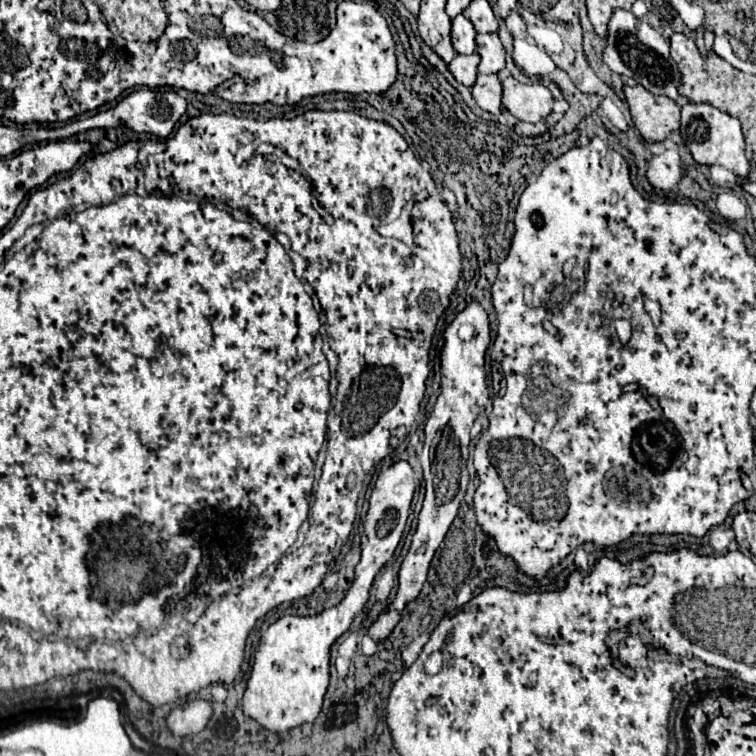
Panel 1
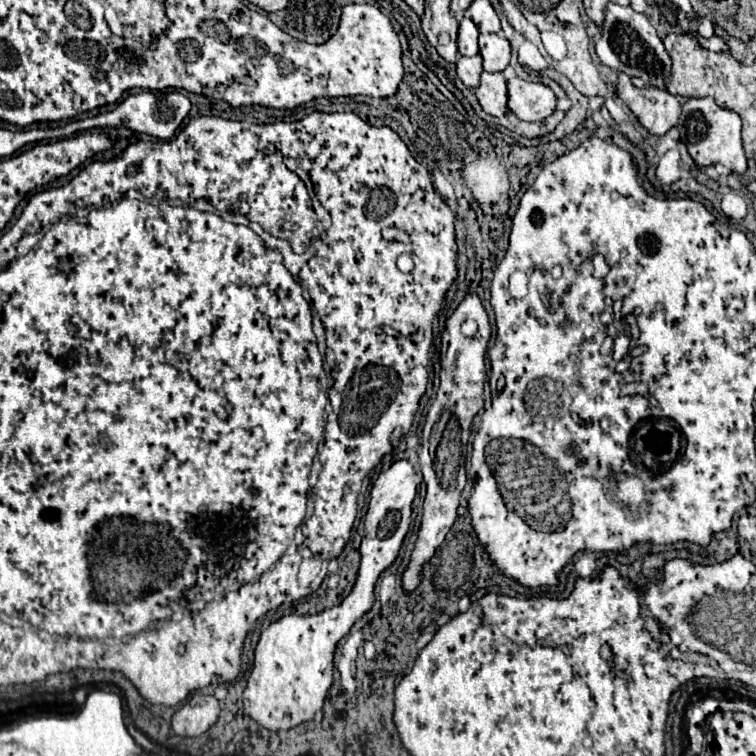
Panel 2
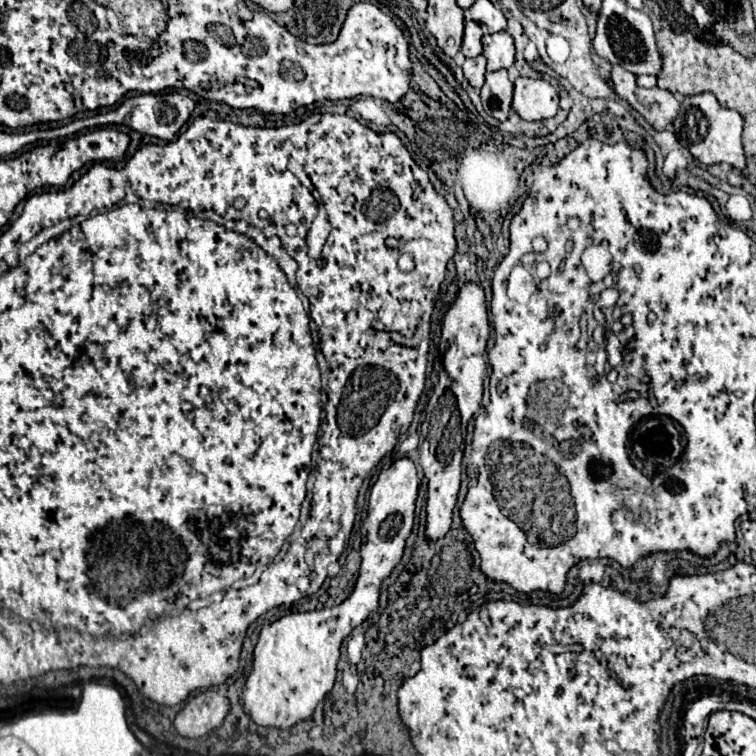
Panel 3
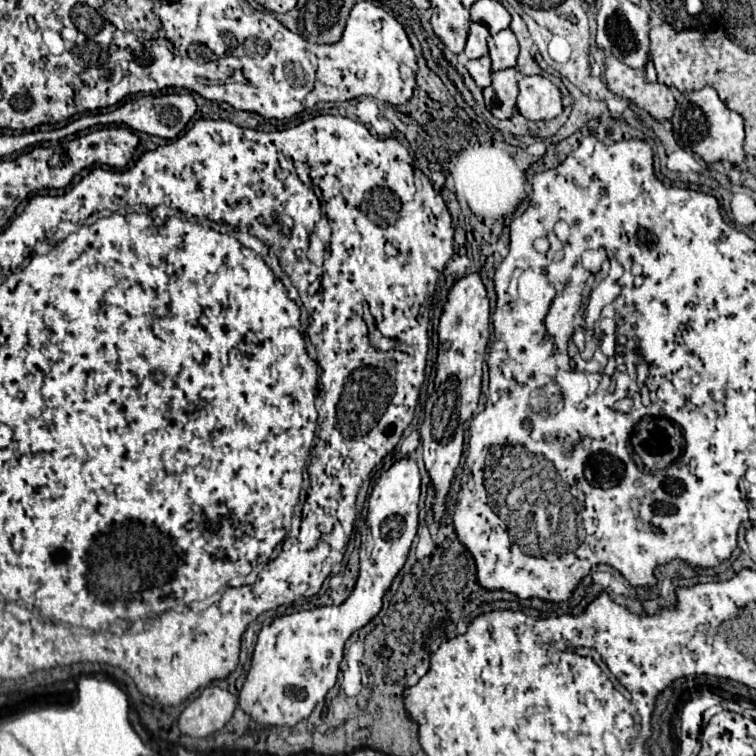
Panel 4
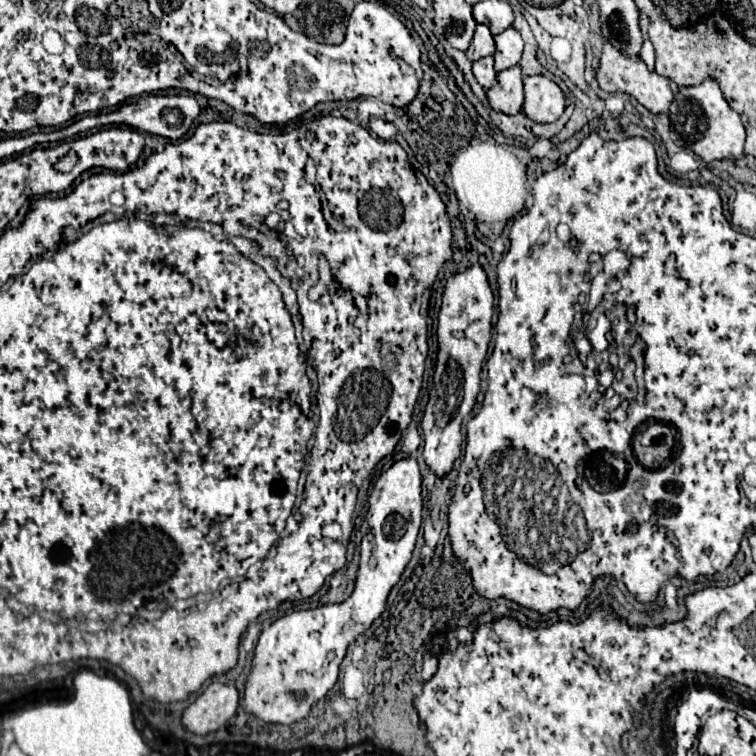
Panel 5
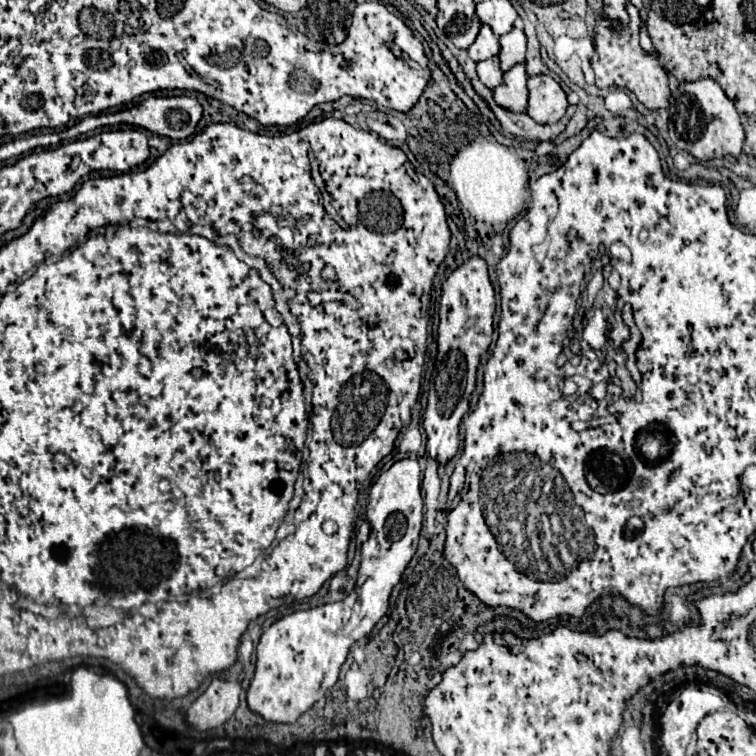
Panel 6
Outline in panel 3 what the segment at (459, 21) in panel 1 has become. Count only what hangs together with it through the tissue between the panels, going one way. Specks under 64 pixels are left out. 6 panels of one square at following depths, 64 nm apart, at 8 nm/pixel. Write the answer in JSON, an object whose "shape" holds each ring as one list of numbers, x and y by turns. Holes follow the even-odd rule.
{"shape":[[472,20,464,24,464,40,460,50,466,58,476,58,482,54,482,28]]}

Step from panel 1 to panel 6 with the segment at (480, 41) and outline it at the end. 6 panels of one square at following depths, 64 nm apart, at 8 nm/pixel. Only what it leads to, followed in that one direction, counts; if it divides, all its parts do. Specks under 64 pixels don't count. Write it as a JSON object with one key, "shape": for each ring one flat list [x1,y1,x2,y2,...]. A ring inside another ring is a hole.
{"shape":[[512,28,508,34,500,36,500,68,506,72,510,70,514,64,524,62,524,54,526,54,526,36,520,28]]}

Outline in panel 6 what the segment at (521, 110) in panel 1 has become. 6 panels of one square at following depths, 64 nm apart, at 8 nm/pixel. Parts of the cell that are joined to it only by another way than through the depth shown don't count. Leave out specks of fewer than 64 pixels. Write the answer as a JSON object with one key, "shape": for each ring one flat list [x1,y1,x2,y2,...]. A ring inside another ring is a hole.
{"shape":[[550,76,528,78,528,116,538,124,556,124,566,108,568,100,560,84]]}

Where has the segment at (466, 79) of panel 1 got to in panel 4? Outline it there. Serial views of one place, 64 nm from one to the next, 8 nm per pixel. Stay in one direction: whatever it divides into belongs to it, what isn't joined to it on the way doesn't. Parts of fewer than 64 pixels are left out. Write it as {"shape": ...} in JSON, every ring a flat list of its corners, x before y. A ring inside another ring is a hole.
{"shape":[[482,56,482,58,476,58,476,60,468,60,466,62,466,70,468,70,468,74,474,78,474,82,480,88,486,88,490,84,490,58,488,56]]}

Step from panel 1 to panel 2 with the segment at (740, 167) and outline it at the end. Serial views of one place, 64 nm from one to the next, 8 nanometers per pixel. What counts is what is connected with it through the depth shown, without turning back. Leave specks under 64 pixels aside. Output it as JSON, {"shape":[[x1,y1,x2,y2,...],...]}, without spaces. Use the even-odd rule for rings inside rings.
{"shape":[[690,98,682,106,682,116,676,128,680,132,680,140,686,144,692,160,698,166,722,164,736,174,746,172,748,164,746,164,746,156,742,150,742,136,740,136,742,120,736,112,720,108,712,98]]}

